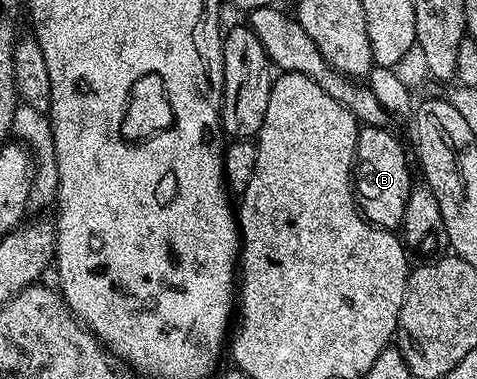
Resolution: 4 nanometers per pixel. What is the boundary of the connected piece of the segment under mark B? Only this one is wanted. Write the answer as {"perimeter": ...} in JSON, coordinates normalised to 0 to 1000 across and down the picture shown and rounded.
{"perimeter":[[[753,335],[738,493],[751,533],[751,557],[782,599],[834,607],[841,604],[847,554],[855,544],[864,472],[860,475],[860,433],[851,425],[851,401],[818,346],[816,335]]]}

